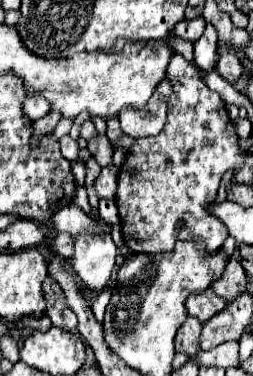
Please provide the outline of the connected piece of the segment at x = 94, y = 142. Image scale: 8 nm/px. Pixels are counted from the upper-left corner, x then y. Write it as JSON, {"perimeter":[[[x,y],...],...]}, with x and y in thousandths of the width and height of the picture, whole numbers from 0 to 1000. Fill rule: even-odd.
{"perimeter":[[[368,362],[352,378],[344,378],[344,399],[360,404],[360,415],[399,436],[399,441],[439,441],[439,383],[431,383],[431,367],[423,362]]]}

